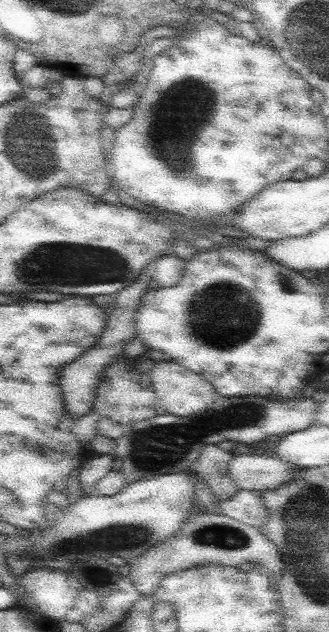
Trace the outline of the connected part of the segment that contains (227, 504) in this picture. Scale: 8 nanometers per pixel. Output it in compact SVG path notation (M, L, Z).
M239 490L233 498L217 500L217 503L219 503L221 514L245 523L245 525L261 529L261 524L267 522L267 514L269 513L263 505L259 491Z

